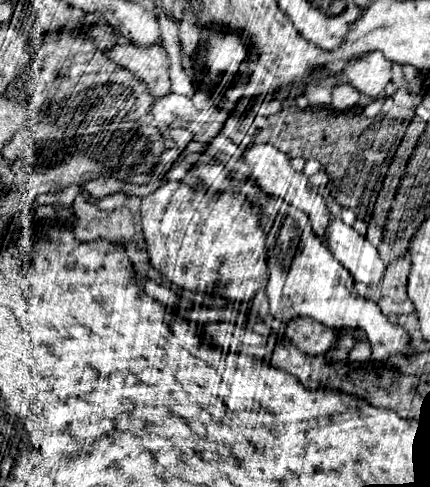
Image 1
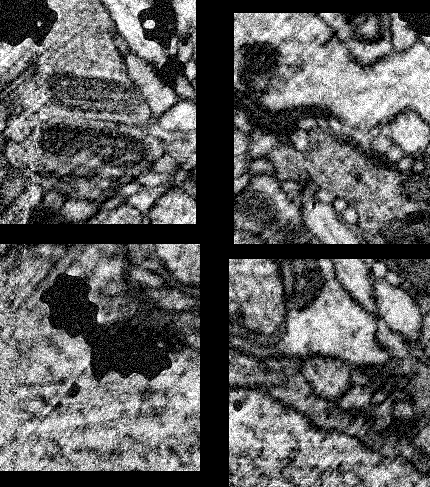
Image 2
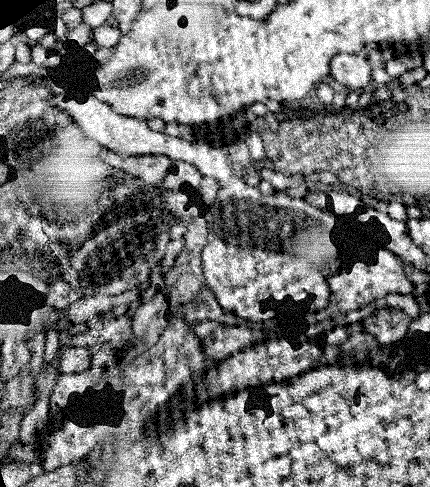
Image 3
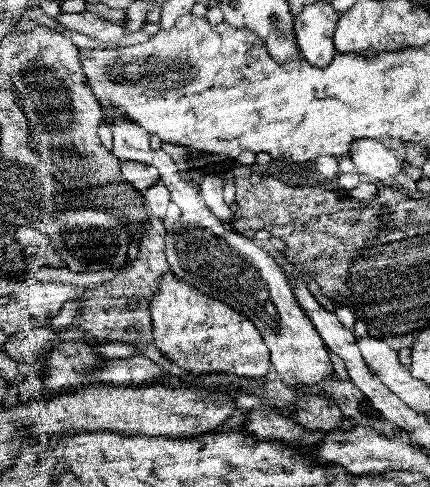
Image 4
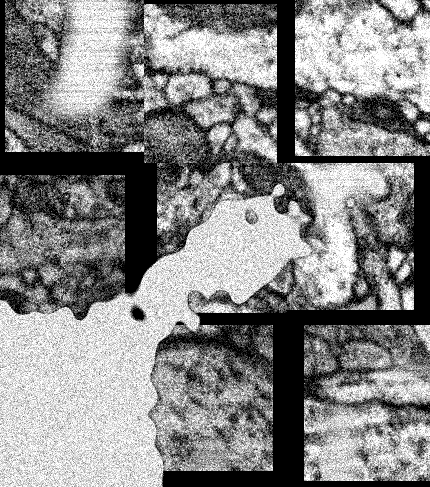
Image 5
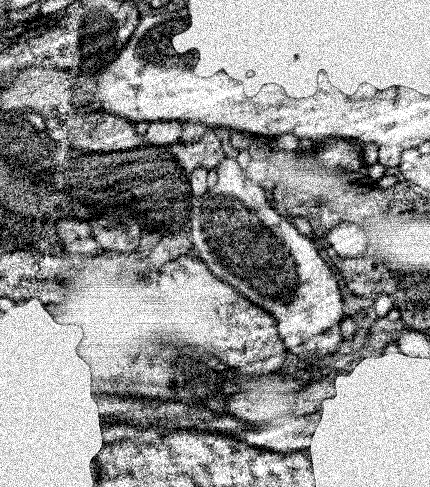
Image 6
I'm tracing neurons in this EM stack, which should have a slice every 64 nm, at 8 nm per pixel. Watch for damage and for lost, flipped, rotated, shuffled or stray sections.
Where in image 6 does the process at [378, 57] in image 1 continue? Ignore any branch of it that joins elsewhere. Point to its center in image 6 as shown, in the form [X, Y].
[428, 171]

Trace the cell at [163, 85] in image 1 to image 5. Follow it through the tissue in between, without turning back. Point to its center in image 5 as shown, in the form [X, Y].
[207, 113]

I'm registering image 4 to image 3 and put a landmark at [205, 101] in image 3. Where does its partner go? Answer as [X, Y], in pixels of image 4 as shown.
[203, 128]

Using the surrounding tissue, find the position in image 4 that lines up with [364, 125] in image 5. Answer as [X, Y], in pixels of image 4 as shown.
[279, 186]

